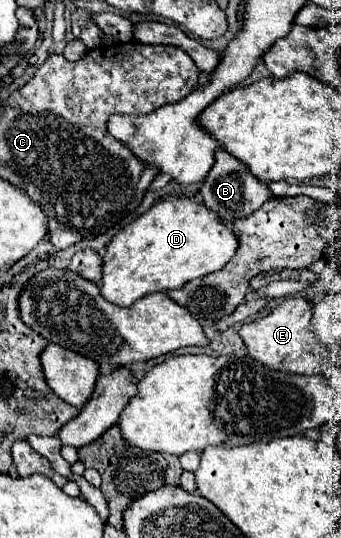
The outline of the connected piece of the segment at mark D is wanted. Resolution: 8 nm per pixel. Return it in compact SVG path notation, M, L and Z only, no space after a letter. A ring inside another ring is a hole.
M174 197L156 201L146 213L116 233L106 249L102 297L118 307L130 307L154 291L180 289L190 279L222 269L234 257L238 237L204 203Z

